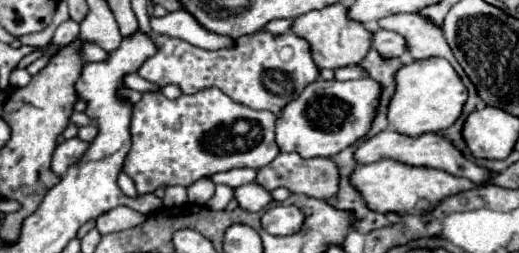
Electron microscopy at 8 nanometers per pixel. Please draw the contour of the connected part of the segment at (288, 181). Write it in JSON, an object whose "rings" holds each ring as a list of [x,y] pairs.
{"rings":[[[280,153],[272,165],[258,169],[256,183],[262,185],[266,191],[286,187],[290,193],[310,195],[318,199],[328,199],[338,191],[338,167],[332,159],[302,159],[298,153]]]}

